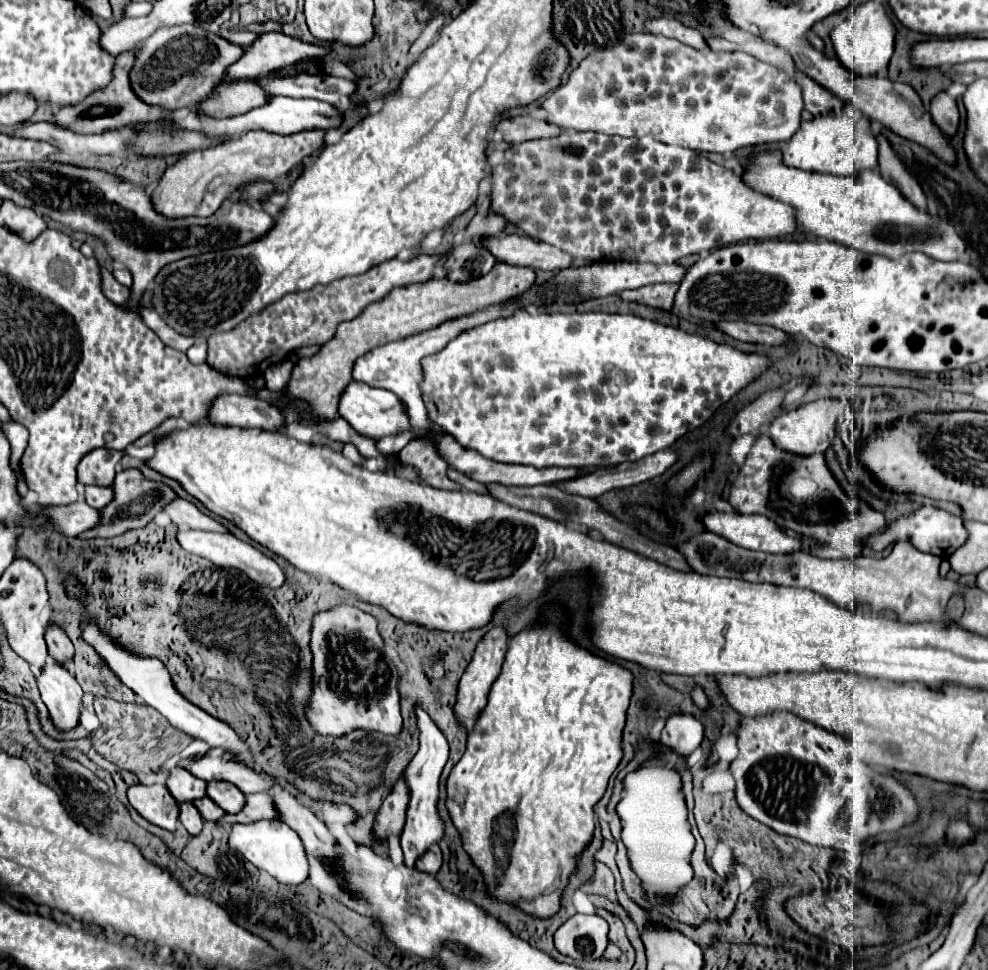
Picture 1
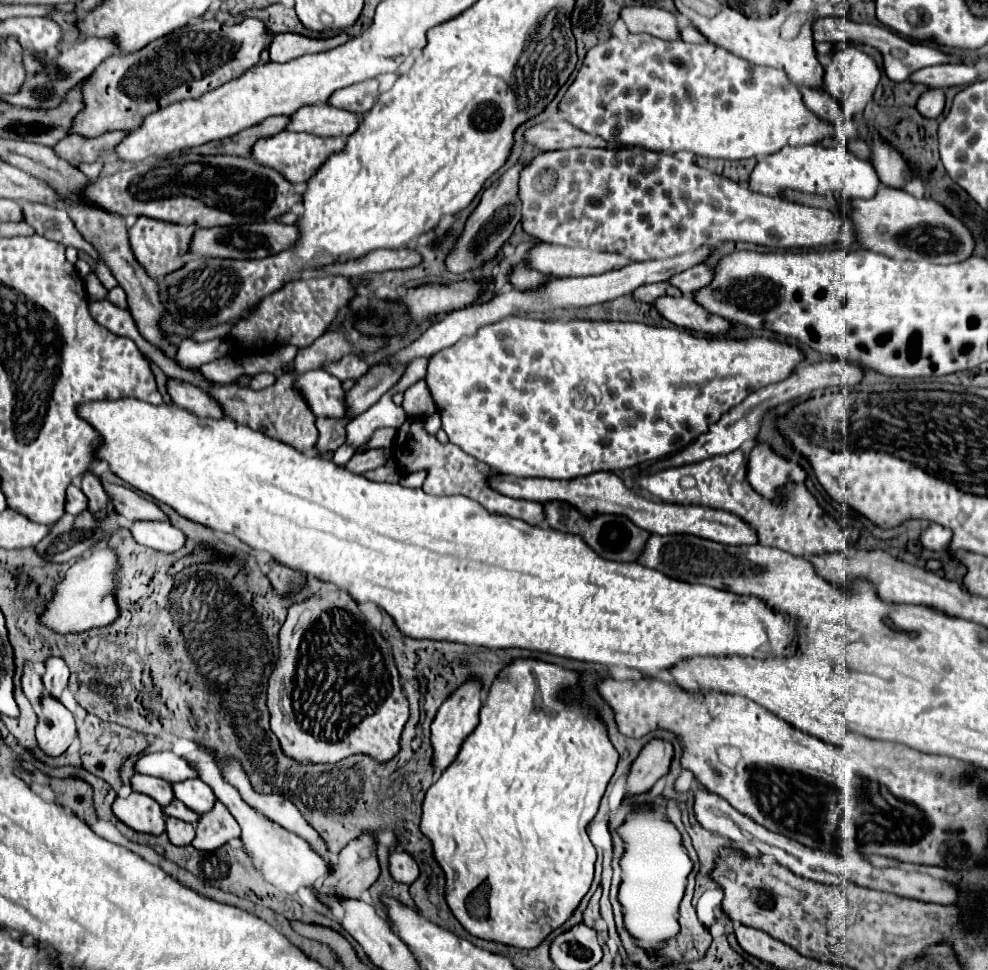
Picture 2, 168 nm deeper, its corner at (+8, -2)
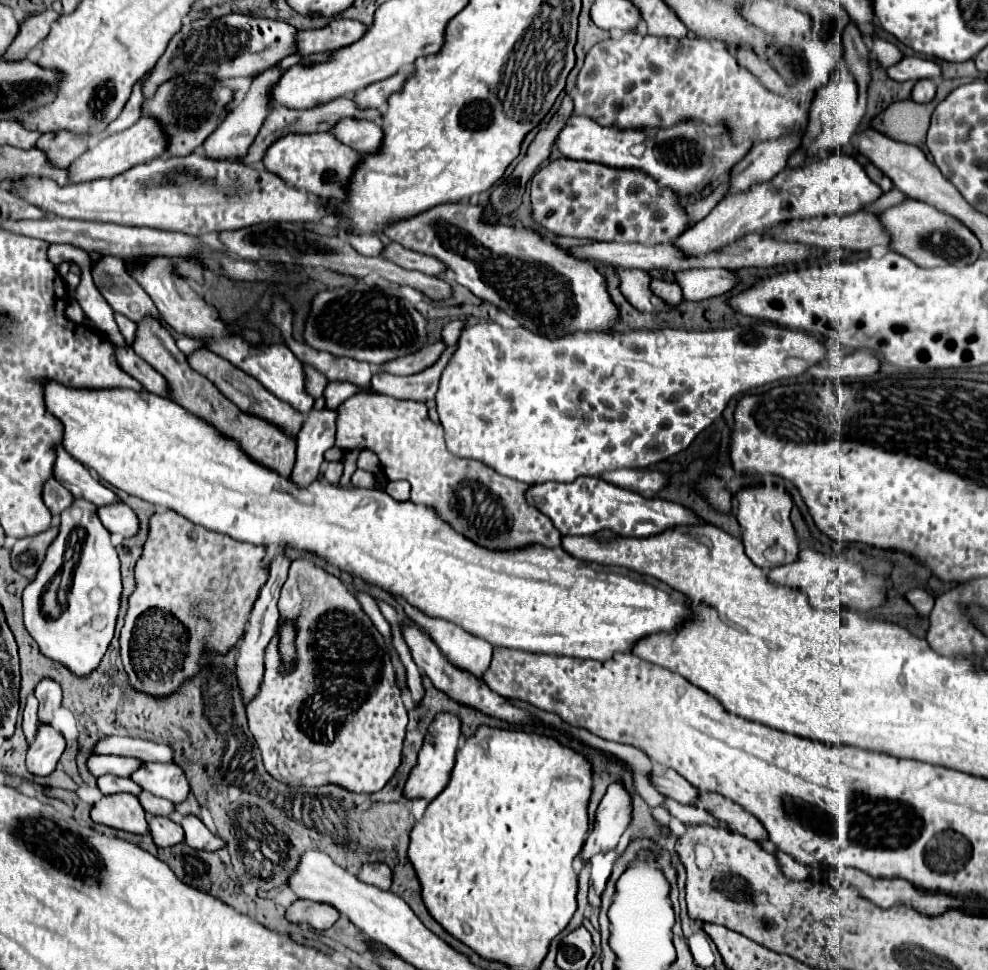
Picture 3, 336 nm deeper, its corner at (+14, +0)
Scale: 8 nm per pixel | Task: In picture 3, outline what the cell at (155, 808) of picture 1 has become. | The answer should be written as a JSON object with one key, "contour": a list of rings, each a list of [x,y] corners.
{"contour":[[[110,794],[100,798],[92,810],[90,818],[98,824],[112,826],[116,830],[126,830],[134,834],[146,834],[148,824],[144,818],[144,808],[136,796],[130,794]]]}

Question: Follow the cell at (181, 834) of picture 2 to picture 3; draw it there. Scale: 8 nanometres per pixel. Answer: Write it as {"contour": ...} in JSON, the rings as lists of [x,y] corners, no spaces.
{"contour":[[[154,816],[148,822],[148,826],[150,826],[150,834],[152,834],[156,846],[162,846],[162,848],[176,846],[176,844],[180,844],[184,840],[182,826],[176,824],[176,822],[172,822],[166,816]]]}

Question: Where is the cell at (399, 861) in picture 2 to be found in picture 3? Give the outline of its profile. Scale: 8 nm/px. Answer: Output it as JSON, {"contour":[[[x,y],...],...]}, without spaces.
{"contour":[[[376,862],[376,864],[364,864],[358,872],[358,876],[362,882],[366,884],[372,884],[372,886],[378,886],[380,890],[390,890],[390,884],[392,884],[392,872],[388,866]]]}

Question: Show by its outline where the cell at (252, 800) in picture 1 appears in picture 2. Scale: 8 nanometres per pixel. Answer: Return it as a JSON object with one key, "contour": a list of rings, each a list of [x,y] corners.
{"contour":[[[216,802],[216,806],[210,812],[200,816],[192,846],[198,850],[214,850],[238,836],[240,836],[240,826],[236,818],[228,812],[228,808],[224,808],[224,804]]]}

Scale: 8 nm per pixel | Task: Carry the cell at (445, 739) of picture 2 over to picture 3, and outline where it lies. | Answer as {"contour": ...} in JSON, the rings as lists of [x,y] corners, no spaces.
{"contour":[[[438,714],[434,724],[430,726],[430,732],[426,736],[426,744],[420,750],[418,764],[412,768],[410,778],[406,782],[404,796],[408,800],[424,798],[426,802],[432,802],[446,788],[446,784],[450,780],[450,770],[454,766],[454,756],[456,756],[456,750],[458,750],[458,742],[460,742],[460,720],[454,714]]]}

